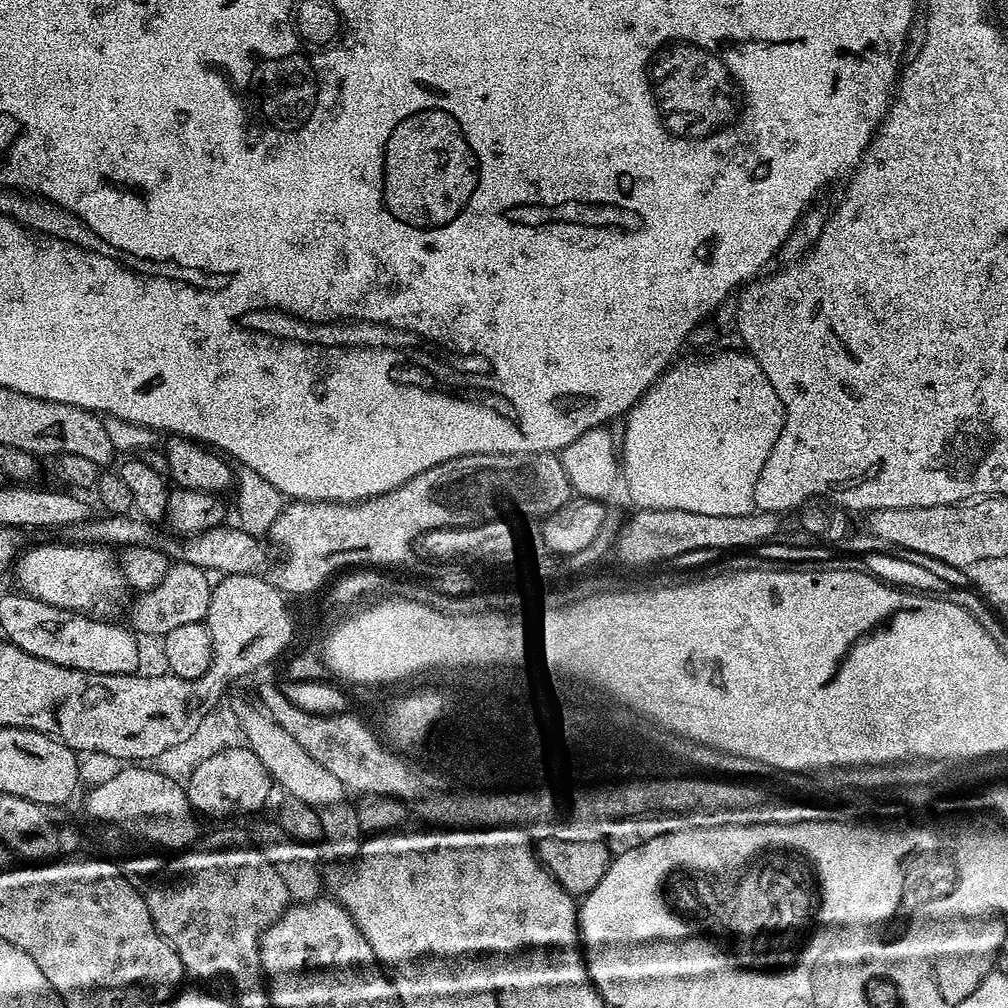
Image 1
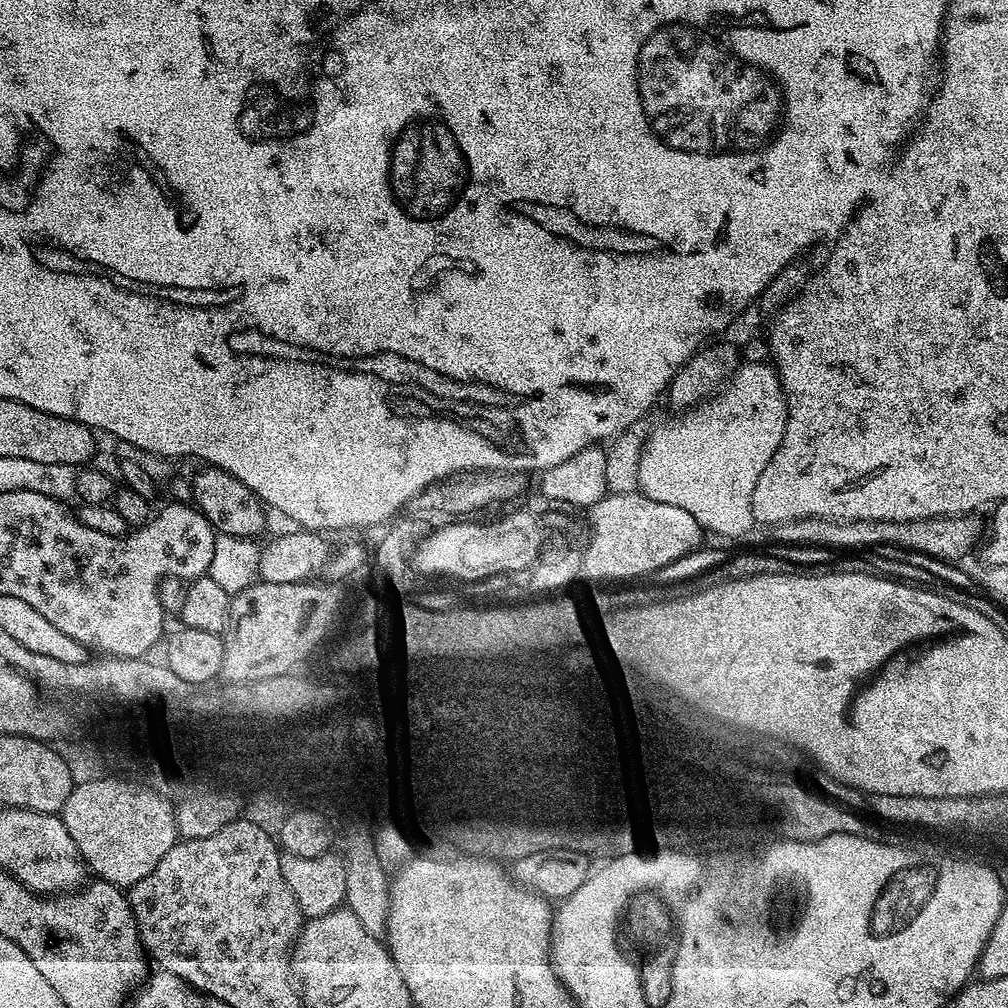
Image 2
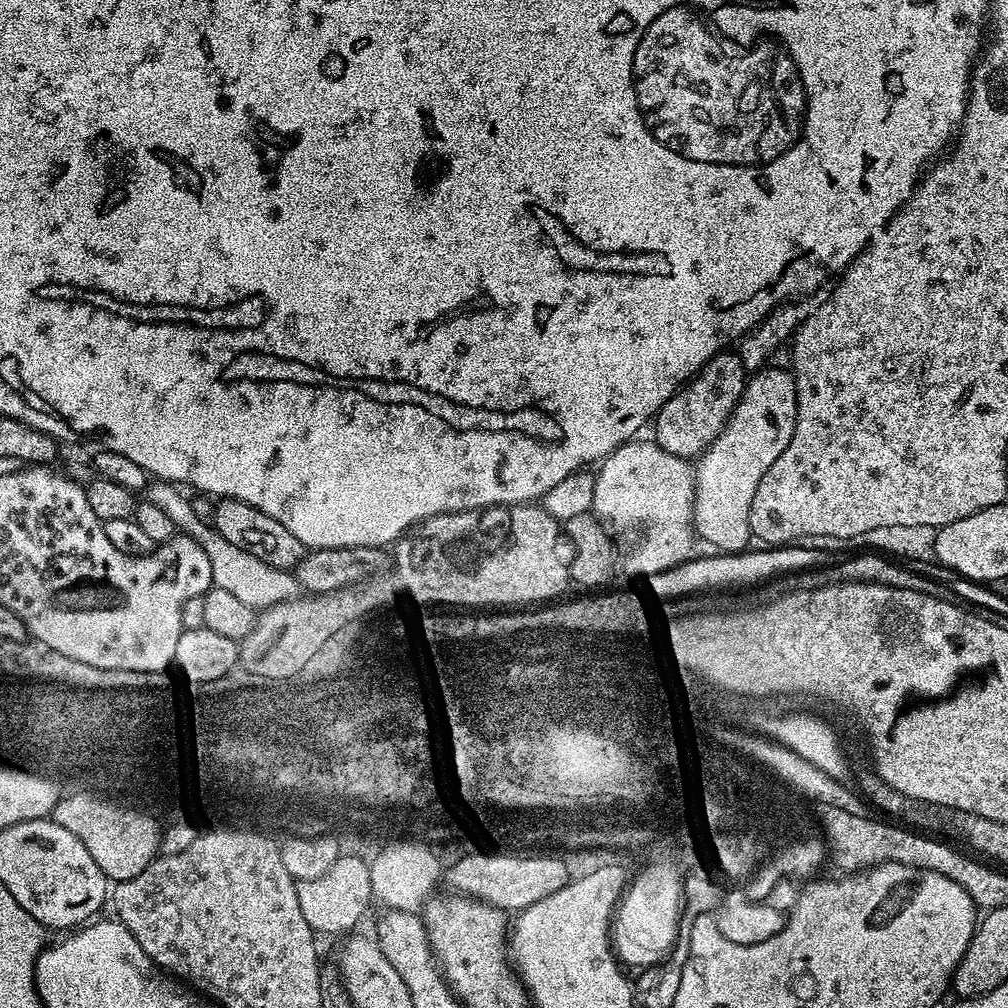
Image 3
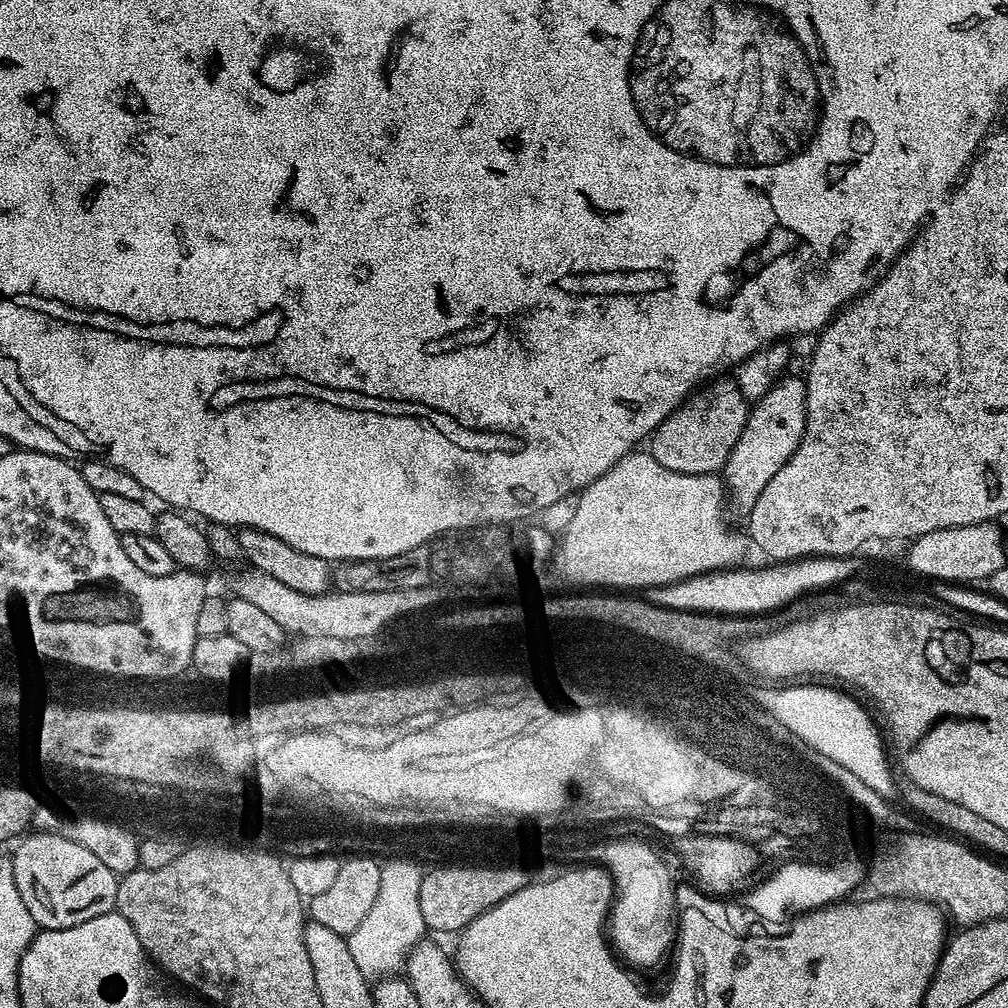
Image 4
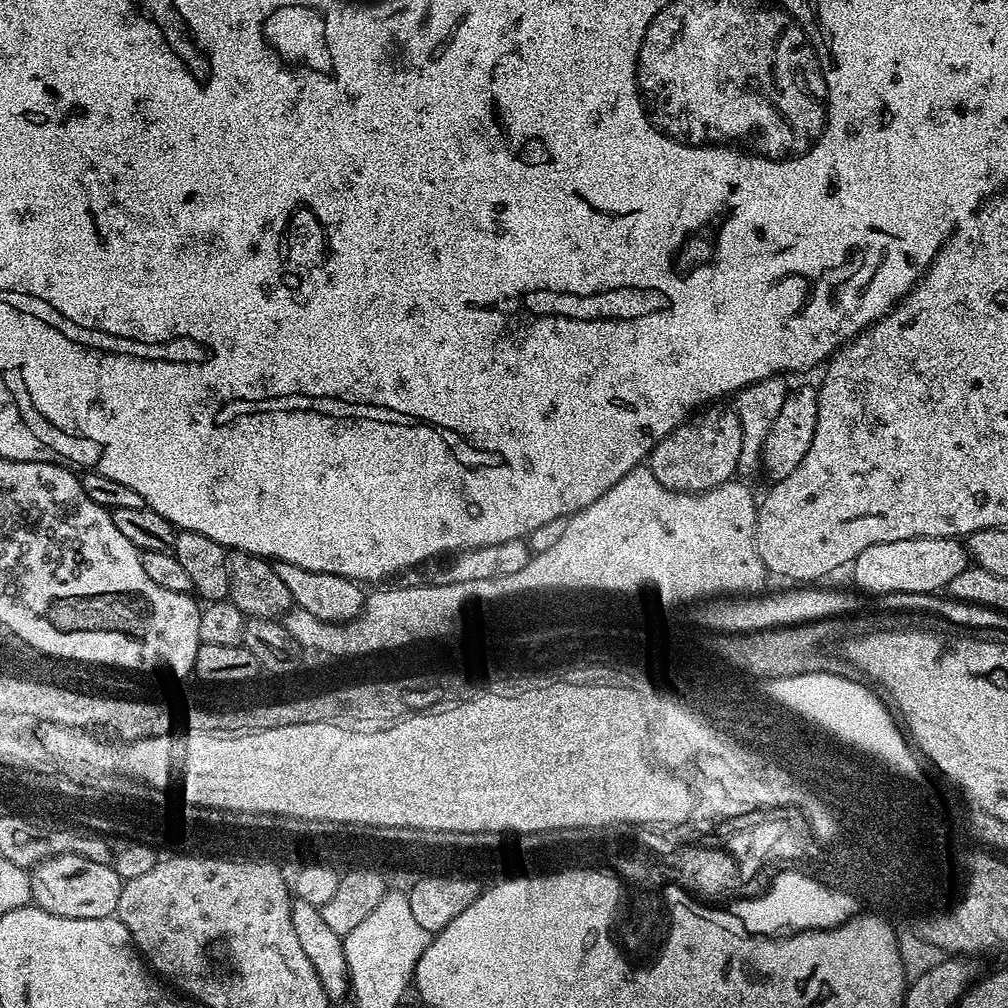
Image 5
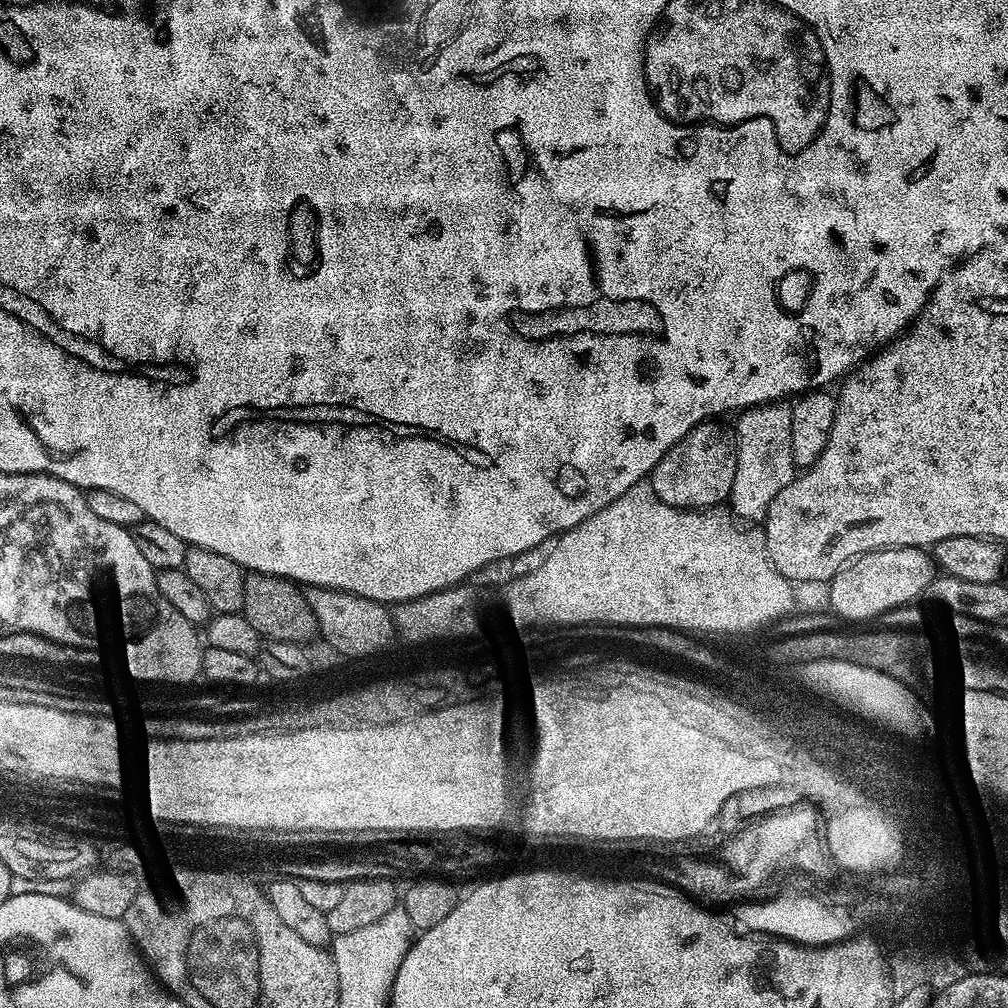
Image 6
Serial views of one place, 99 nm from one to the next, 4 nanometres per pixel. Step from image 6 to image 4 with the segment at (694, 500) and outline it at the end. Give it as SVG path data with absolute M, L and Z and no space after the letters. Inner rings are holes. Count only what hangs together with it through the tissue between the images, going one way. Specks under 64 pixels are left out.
M713 379L707 386L693 392L652 431L652 457L662 462L666 470L674 470L678 474L701 476L719 473L746 426L749 411L750 401L742 394L742 390L738 390L735 379Z

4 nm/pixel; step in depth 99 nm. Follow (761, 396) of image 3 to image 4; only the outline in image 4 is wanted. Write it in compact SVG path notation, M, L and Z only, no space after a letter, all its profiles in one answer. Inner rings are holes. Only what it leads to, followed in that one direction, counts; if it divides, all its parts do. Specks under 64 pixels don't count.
M793 374L785 375L776 381L776 385L770 389L761 400L755 401L751 405L748 421L738 438L738 442L733 446L732 453L728 455L728 461L722 469L722 479L726 485L727 495L730 497L730 504L736 507L736 512L740 518L746 518L754 510L754 502L758 502L758 494L766 490L766 482L790 462L790 454L798 450L802 442L802 434L806 430L806 383Z

